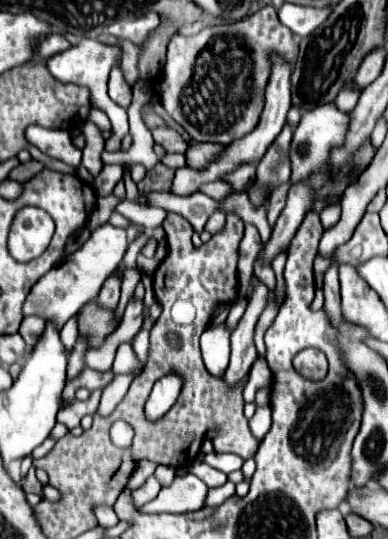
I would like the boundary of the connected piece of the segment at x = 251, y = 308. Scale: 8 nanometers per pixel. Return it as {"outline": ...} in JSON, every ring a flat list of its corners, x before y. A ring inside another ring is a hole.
{"outline":[[259,284,253,290,253,298,251,298,239,326,231,334,231,362,229,362,229,368,223,376,223,380,229,388,237,386,241,380,247,378,249,368,257,358,257,350,253,344,253,330,255,330,255,324,257,324,261,310,265,308,267,292,269,290,263,284]]}

